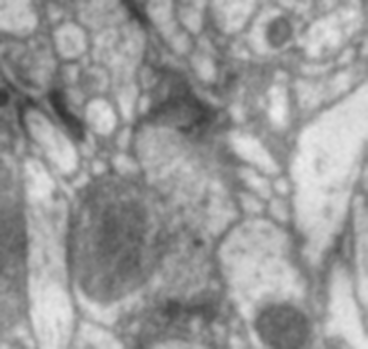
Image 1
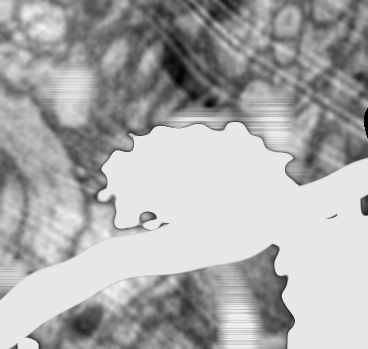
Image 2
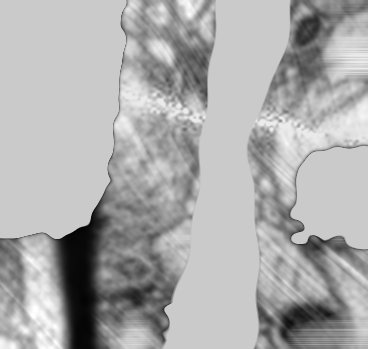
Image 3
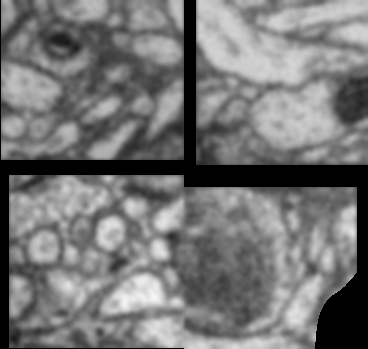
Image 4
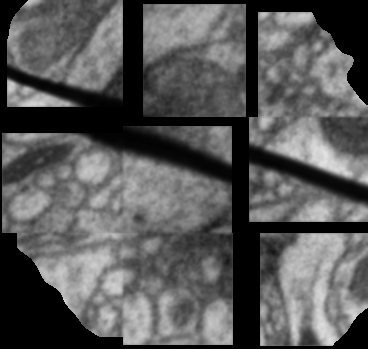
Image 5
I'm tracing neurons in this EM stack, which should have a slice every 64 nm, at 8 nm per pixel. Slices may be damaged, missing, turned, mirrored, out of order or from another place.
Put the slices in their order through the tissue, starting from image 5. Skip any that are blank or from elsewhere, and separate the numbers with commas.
5, 3, 1, 4, 2

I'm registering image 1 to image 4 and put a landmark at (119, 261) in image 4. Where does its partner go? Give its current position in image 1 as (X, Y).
(80, 131)

